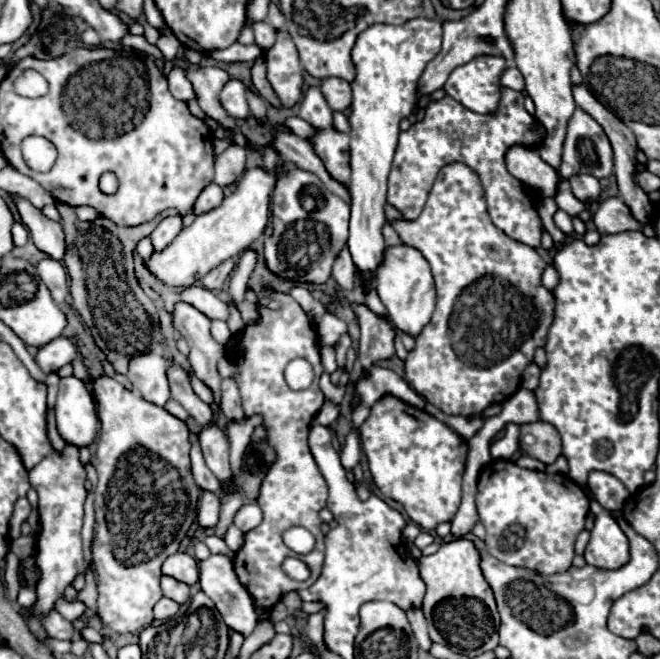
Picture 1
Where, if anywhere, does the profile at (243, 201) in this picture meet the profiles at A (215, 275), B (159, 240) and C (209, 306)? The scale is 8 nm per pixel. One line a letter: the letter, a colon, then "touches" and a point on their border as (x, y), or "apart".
A: touches (216, 266)
B: touches (171, 242)
C: touches (188, 286)

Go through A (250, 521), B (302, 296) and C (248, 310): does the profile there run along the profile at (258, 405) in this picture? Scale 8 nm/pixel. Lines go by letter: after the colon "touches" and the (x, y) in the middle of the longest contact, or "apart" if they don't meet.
A: touches (260, 521)
B: touches (302, 307)
C: touches (256, 319)

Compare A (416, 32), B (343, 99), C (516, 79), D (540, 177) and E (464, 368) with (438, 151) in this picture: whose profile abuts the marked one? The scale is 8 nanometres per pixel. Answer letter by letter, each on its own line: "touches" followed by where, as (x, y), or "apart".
A: touches (391, 166)
B: apart
C: touches (511, 88)
D: touches (510, 172)
E: touches (484, 198)

